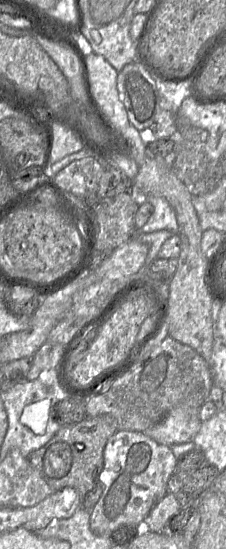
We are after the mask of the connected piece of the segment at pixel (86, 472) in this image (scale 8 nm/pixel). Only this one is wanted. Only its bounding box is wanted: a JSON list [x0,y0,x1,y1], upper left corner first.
[26,414,118,513]

